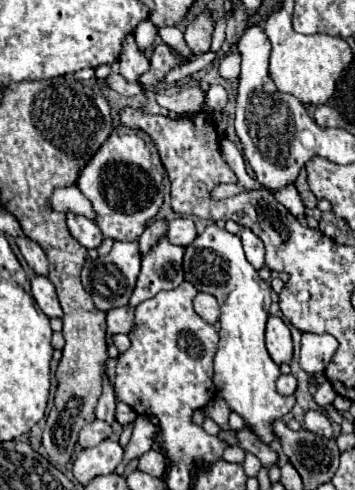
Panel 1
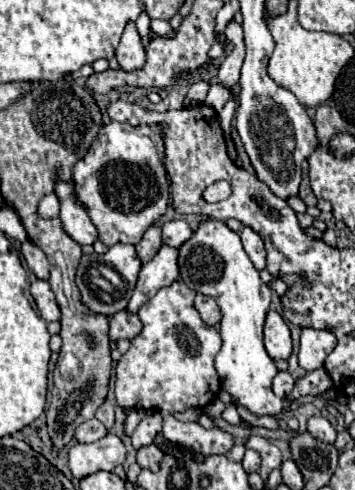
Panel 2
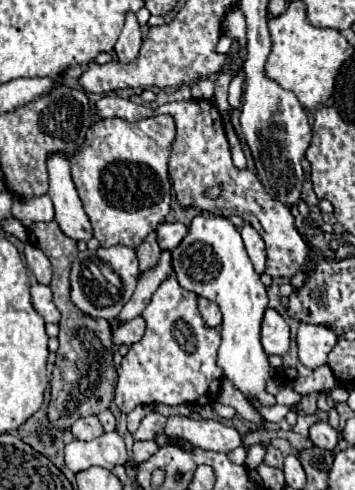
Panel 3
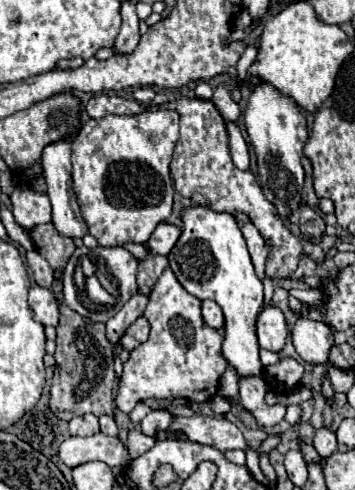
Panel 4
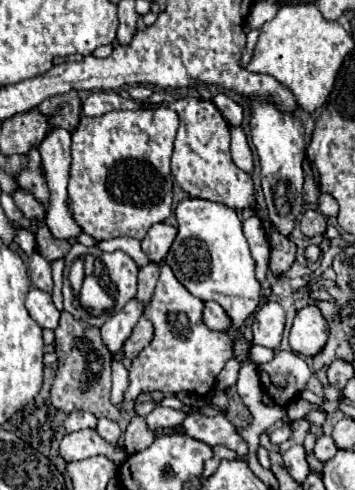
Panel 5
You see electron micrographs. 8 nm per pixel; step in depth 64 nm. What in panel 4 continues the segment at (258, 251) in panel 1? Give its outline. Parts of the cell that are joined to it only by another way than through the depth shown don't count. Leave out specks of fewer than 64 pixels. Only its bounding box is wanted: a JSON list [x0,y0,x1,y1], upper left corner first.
[242,222,268,278]

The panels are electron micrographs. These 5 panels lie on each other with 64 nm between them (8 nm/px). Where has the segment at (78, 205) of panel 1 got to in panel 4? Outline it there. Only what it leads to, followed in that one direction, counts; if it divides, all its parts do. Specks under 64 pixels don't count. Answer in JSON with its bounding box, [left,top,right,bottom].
[10,188,52,230]

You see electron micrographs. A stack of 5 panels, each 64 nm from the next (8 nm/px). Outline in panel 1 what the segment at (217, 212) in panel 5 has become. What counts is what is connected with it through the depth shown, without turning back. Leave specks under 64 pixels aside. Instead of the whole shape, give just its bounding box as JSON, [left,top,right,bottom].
[184,224,294,446]

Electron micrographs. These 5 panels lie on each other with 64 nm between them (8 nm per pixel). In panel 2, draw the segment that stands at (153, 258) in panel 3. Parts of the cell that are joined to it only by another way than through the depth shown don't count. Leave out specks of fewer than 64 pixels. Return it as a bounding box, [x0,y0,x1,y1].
[136,226,162,262]

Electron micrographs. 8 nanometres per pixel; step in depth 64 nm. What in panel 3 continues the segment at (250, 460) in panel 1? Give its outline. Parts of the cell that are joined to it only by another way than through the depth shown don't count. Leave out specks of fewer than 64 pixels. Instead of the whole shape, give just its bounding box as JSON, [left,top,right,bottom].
[246,446,266,470]

